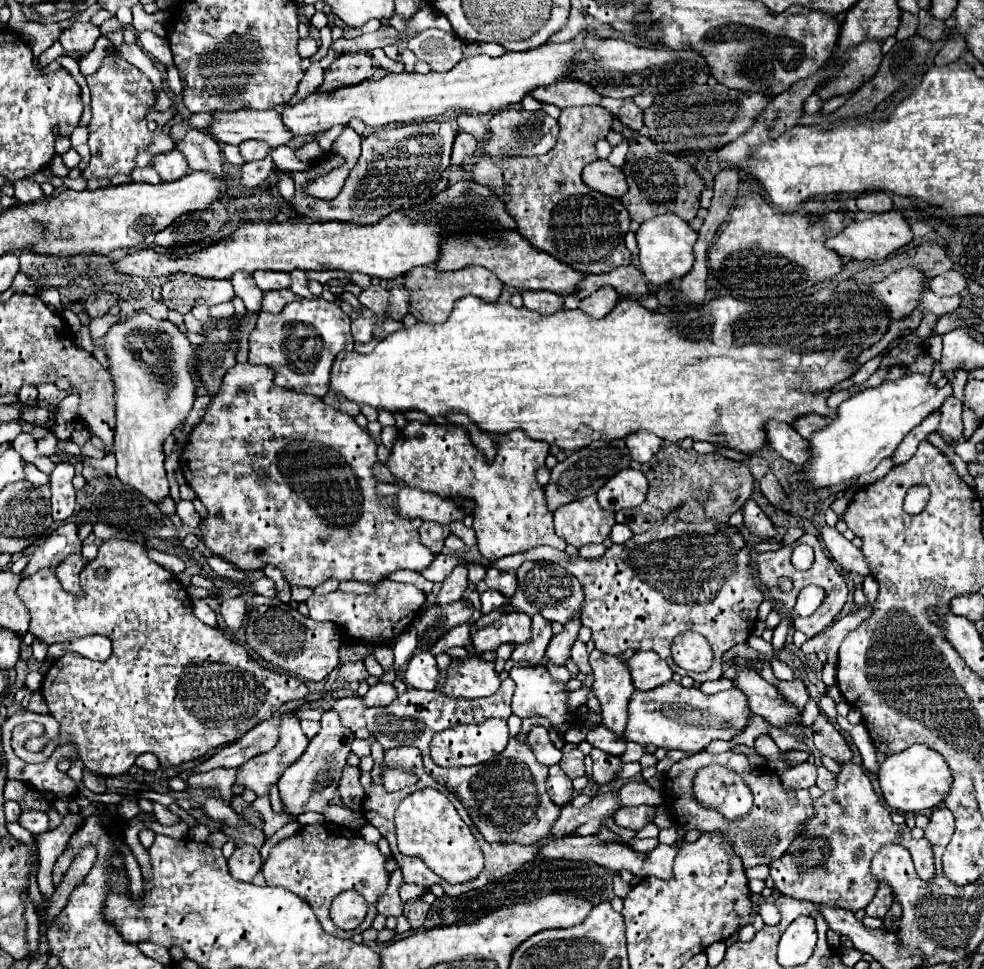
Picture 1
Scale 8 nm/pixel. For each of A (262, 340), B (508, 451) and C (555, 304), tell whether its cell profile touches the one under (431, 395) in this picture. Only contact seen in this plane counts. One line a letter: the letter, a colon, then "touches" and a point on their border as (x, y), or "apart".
A: touches (332, 366)
B: touches (524, 433)
C: touches (541, 313)

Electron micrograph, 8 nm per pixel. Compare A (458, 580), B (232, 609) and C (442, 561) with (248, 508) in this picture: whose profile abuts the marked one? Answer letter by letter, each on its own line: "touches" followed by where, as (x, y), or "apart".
A: apart
B: apart
C: touches (427, 565)

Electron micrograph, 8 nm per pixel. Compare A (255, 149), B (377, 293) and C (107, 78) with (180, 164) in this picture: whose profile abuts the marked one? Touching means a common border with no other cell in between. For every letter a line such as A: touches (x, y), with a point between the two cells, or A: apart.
A: apart
B: apart
C: touches (160, 153)

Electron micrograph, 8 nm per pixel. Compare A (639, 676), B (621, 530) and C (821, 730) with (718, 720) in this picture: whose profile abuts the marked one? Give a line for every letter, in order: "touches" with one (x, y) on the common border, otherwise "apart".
A: touches (654, 688)
B: apart
C: apart

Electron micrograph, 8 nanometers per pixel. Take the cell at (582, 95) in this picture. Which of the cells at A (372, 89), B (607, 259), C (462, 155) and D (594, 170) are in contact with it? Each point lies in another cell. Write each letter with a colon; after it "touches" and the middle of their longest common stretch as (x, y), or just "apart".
A: touches (546, 85)
B: touches (579, 106)
C: apart
D: apart

